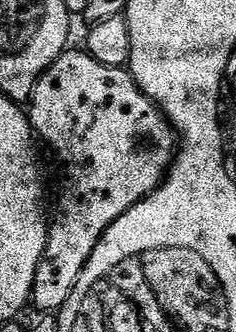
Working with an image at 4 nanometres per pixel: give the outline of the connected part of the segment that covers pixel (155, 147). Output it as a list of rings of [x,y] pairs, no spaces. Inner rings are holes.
[[[84,49],[73,50],[65,50],[42,73],[41,79],[35,85],[33,95],[29,98],[27,104],[27,114],[29,116],[29,123],[33,126],[34,136],[40,140],[43,147],[43,142],[45,142],[45,147],[53,154],[53,163],[57,166],[57,208],[54,211],[52,208],[51,211],[47,249],[43,253],[41,264],[35,273],[35,285],[33,286],[33,298],[31,300],[32,306],[34,308],[37,306],[39,309],[38,312],[41,313],[60,312],[61,306],[71,297],[71,293],[75,289],[75,285],[79,281],[79,277],[83,273],[83,269],[87,265],[91,253],[95,253],[95,245],[99,245],[103,233],[107,233],[107,229],[111,229],[111,225],[115,225],[115,221],[119,221],[119,217],[123,217],[123,213],[127,213],[127,209],[131,209],[140,199],[145,199],[165,180],[170,167],[173,166],[179,146],[179,139],[173,130],[173,126],[169,124],[168,119],[165,118],[160,109],[141,92],[139,85],[133,80],[133,76],[129,74],[125,67],[103,65],[103,61],[95,61],[95,57],[91,57],[88,51]]]

